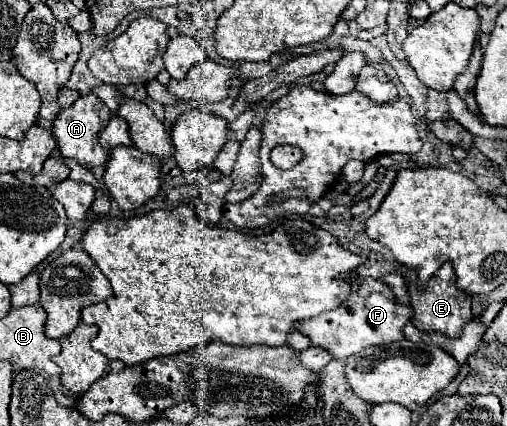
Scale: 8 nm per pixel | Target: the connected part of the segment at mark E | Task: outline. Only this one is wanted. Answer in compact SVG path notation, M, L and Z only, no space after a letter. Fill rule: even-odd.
M450 262L444 263L444 266L437 270L436 274L426 282L424 288L419 288L416 284L417 276L414 270L407 270L404 277L408 284L408 293L410 304L414 308L414 326L422 332L440 332L450 338L458 338L462 334L462 328L474 318L472 316L472 298L470 294L462 292L456 288L456 275Z

